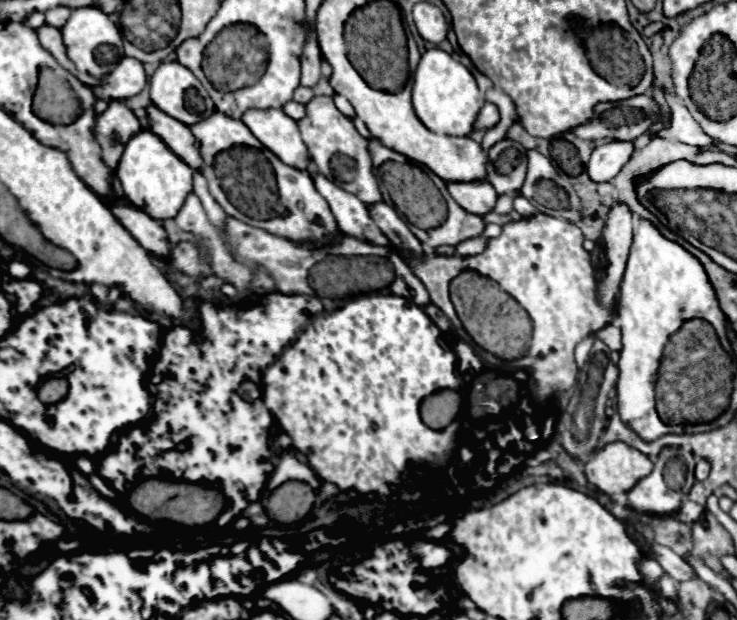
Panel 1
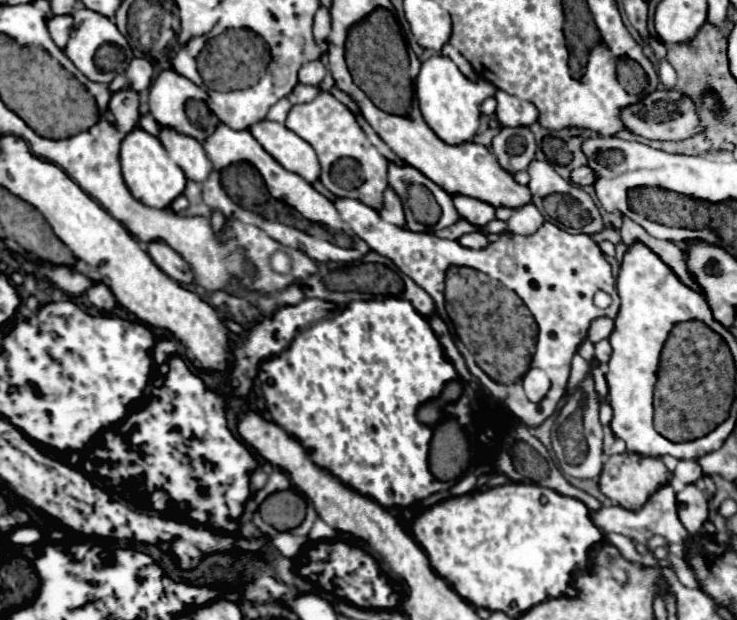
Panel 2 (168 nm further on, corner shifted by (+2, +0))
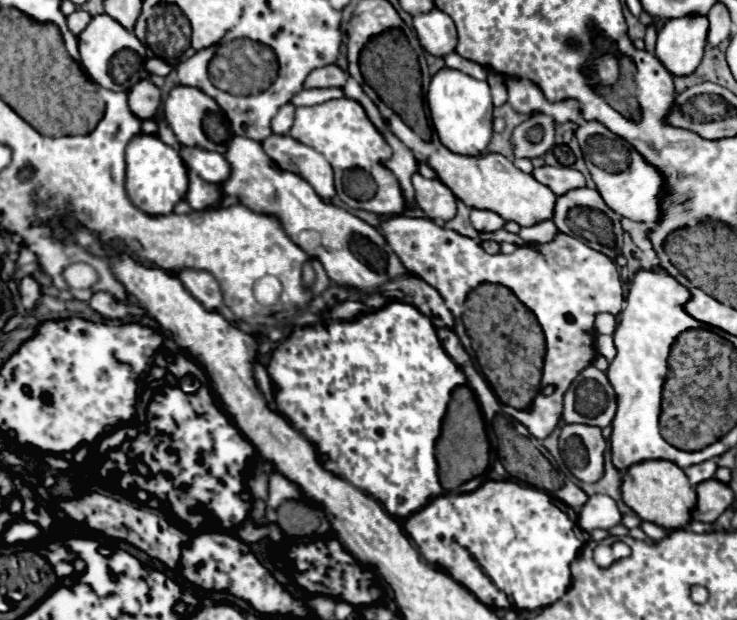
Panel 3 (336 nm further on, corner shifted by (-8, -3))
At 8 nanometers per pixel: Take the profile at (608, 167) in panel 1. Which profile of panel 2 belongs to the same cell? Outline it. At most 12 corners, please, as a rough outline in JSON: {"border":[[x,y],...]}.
{"border":[[588,164],[572,170],[572,182],[592,186],[596,174]]}

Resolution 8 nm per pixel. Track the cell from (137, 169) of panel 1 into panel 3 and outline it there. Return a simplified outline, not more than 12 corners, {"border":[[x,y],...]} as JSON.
{"border":[[156,135],[126,147],[126,193],[148,215],[186,195],[178,151]]}

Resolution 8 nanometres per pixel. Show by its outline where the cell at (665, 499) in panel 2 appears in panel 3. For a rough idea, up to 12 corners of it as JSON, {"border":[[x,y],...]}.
{"border":[[592,495],[578,509],[582,531],[620,525],[612,497]]}

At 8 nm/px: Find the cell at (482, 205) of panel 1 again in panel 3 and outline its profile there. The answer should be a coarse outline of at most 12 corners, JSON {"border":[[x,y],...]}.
{"border":[[472,209],[476,231],[494,233],[504,219],[492,211]]}

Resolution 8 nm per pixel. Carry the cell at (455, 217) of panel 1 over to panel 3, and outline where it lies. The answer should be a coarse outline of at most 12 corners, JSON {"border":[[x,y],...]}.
{"border":[[414,173],[416,203],[444,225],[456,215],[456,197],[442,181]]}

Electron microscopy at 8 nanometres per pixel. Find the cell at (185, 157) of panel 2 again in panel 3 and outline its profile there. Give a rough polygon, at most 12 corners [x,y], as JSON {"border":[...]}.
{"border":[[198,147],[180,149],[186,167],[208,183],[230,177],[230,163],[220,153]]}

